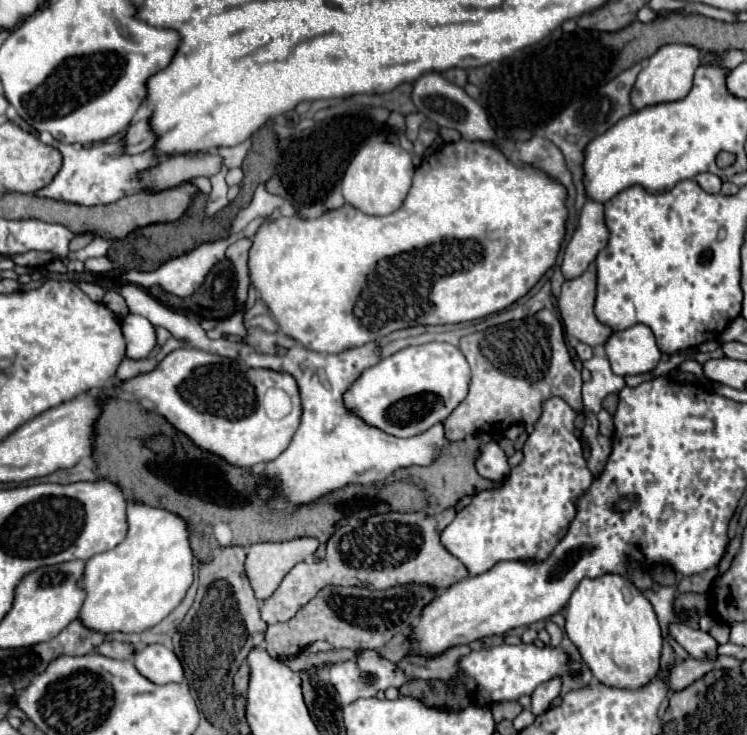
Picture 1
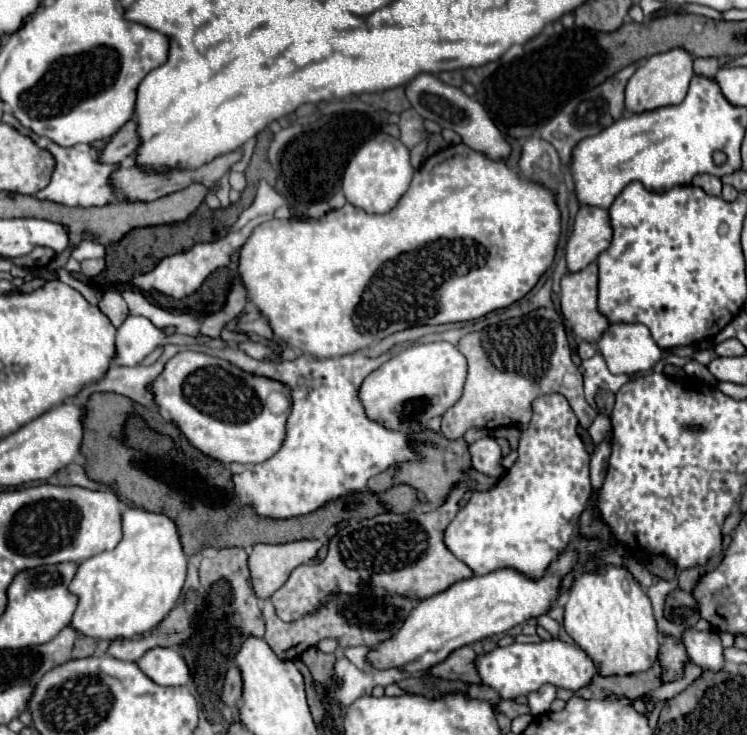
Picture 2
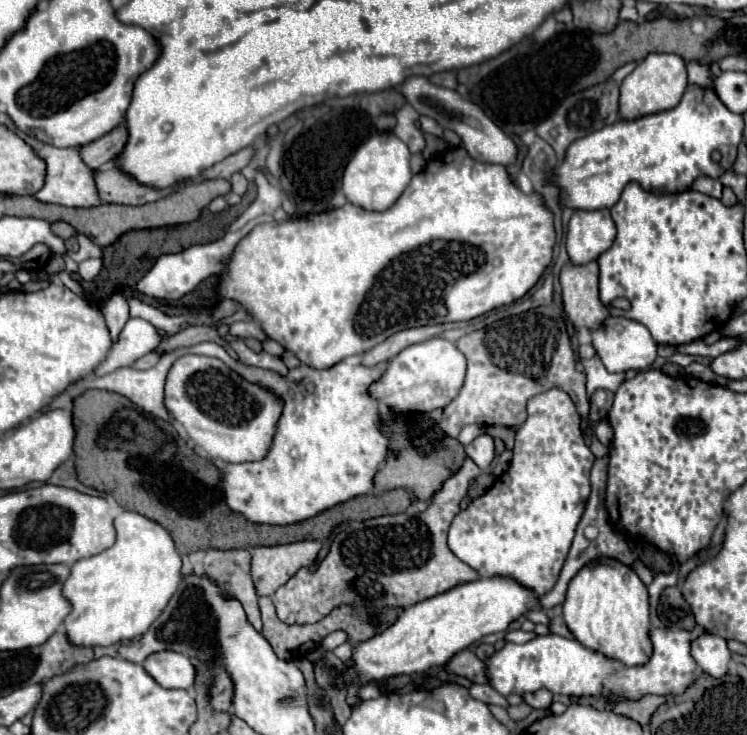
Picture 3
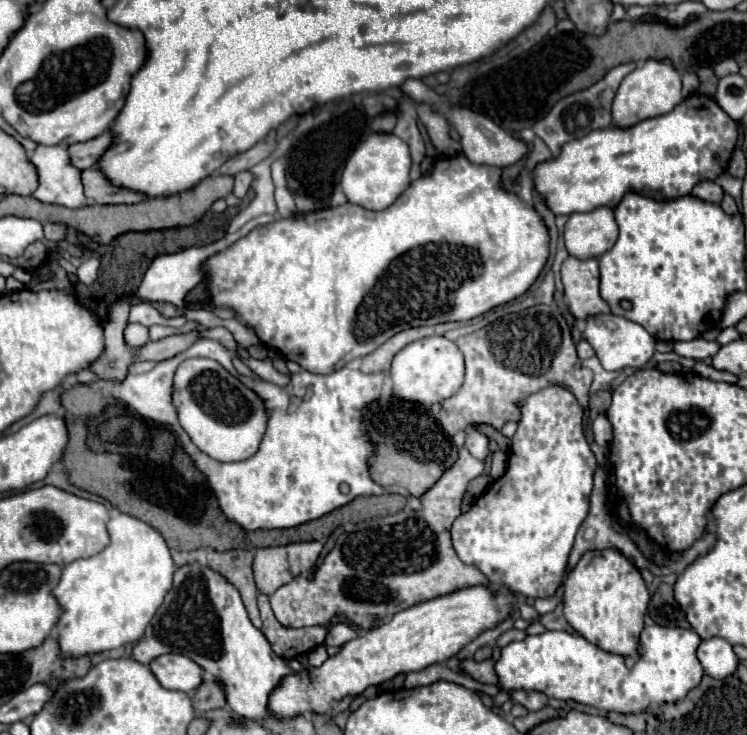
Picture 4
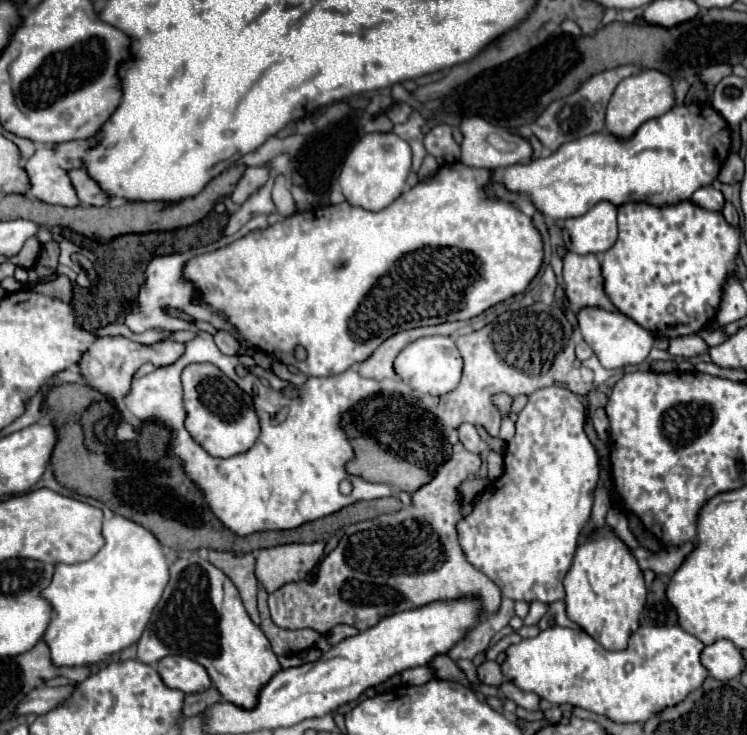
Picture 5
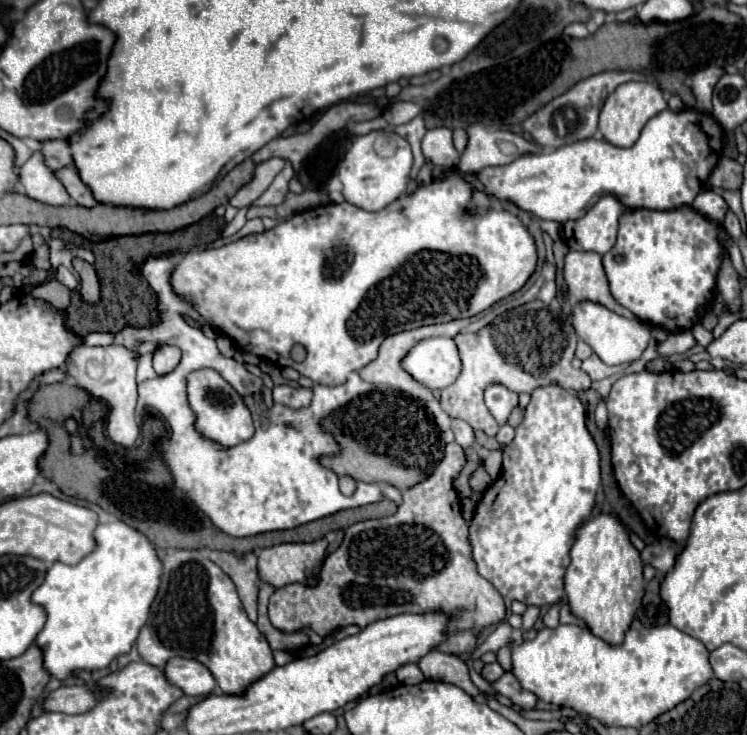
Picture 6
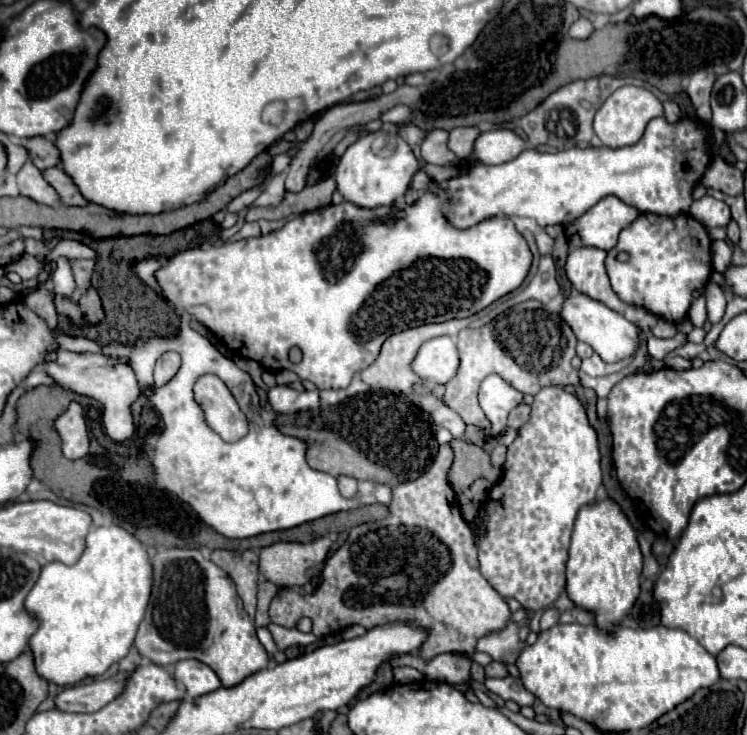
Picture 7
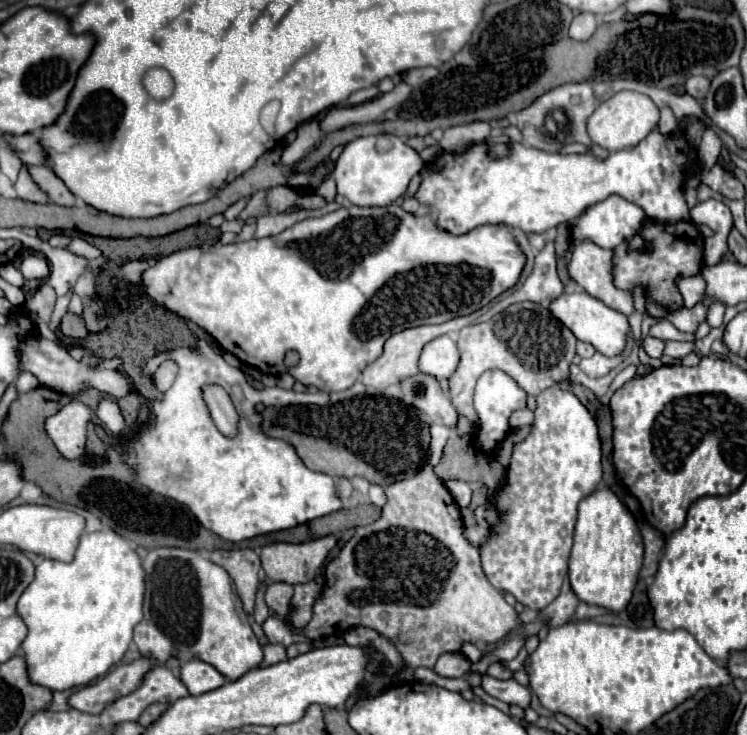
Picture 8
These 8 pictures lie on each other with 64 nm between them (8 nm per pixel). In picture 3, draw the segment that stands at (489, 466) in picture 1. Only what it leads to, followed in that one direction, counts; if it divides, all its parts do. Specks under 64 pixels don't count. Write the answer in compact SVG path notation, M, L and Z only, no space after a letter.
M482 434L478 438L474 438L468 446L466 446L466 454L480 466L480 468L488 468L488 464L494 458L494 442L488 434Z

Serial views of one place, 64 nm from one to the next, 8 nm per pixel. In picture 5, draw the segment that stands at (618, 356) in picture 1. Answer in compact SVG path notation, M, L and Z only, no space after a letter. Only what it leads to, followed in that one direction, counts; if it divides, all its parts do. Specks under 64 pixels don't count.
M582 308L578 312L578 330L586 344L594 350L600 364L604 368L620 368L628 364L640 364L648 356L654 336L640 324L636 324L632 318L620 314L620 312L608 312L602 308Z

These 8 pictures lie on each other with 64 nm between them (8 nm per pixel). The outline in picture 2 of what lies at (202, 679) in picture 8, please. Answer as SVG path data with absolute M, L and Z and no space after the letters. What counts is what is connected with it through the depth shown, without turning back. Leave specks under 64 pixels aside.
M152 648L140 660L142 672L160 686L186 686L190 668L186 660L172 648Z

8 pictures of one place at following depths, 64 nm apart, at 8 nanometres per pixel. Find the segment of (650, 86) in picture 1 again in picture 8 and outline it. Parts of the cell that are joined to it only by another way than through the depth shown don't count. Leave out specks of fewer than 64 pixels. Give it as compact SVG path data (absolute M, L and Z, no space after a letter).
M624 90L624 92L614 94L604 104L600 104L596 108L596 112L588 118L586 128L588 128L588 136L594 144L598 144L610 152L618 152L618 150L640 144L640 140L644 140L656 128L658 116L660 116L660 112L648 96Z

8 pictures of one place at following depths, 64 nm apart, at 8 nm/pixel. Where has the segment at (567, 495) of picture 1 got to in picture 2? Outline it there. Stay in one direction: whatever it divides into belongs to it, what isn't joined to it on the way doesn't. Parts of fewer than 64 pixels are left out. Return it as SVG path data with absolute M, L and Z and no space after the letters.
M544 394L532 402L532 420L526 430L520 432L518 442L518 460L506 474L506 482L498 482L488 492L474 492L470 502L460 508L456 518L444 532L444 542L448 550L468 564L476 576L500 568L516 568L516 572L528 576L530 580L544 578L552 562L560 558L560 552L570 544L574 530L578 526L580 514L586 508L592 488L590 488L590 454L586 452L580 434L578 418L572 412L566 396L562 394Z

